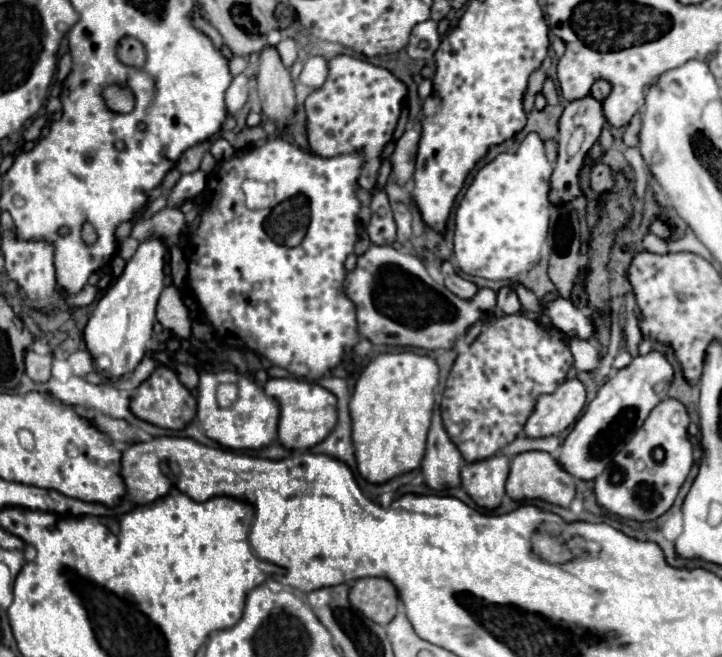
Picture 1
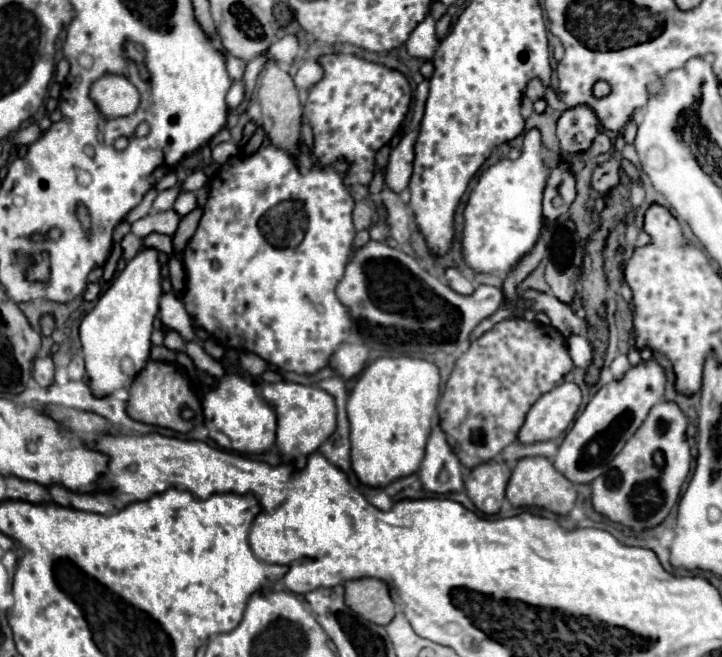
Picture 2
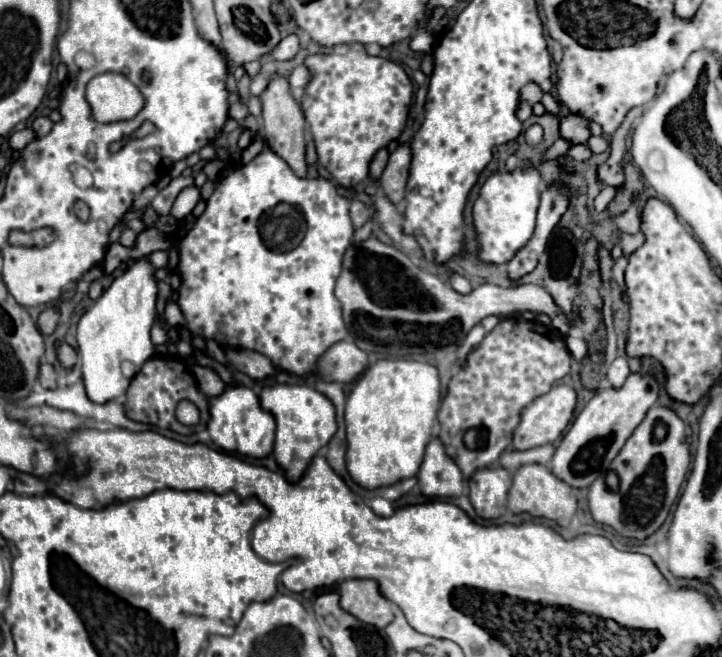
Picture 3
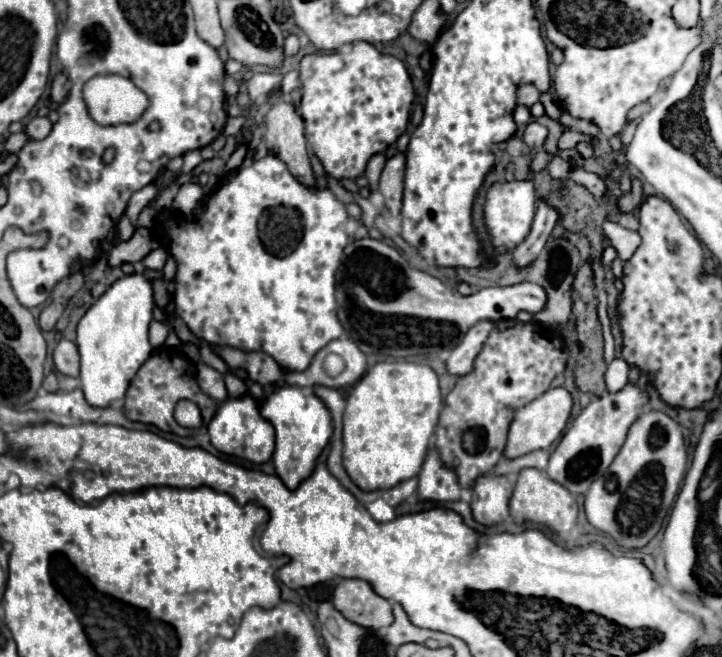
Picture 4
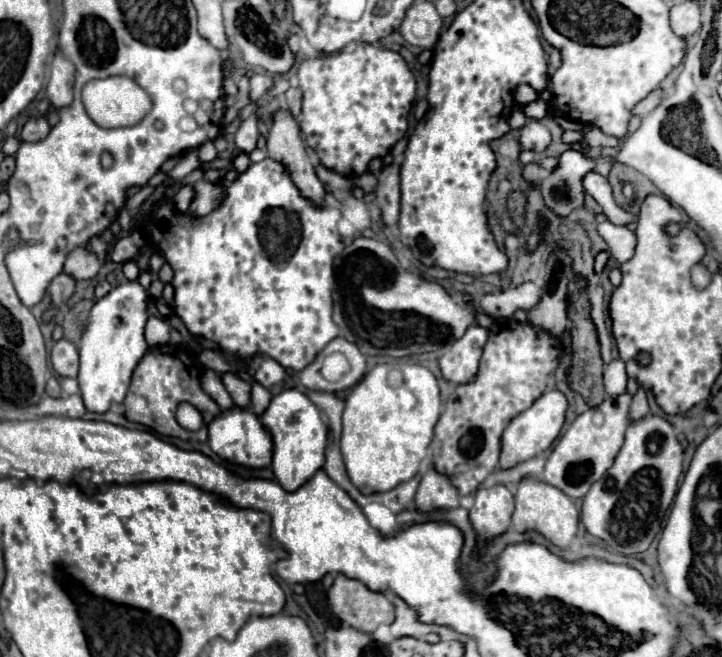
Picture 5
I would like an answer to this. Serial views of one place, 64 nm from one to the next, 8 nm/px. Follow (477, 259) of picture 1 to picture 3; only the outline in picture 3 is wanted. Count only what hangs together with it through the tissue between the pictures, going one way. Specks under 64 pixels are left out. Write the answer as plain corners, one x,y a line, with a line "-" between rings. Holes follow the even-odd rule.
534,124
534,126
530,126
530,128
524,132
524,136
526,136
526,144
532,146
532,148
536,148
536,146
540,144
540,140
542,140
542,128
-
524,162
520,164
514,172
492,172
486,182
480,186
480,194
472,206
472,218
474,218
474,230
476,230
476,240
480,244
478,248
478,260
484,264
506,264
508,260
512,260
512,256
524,248
524,244
528,244
528,240
532,238
532,232
536,228
536,212
538,212
538,204
540,204
540,172

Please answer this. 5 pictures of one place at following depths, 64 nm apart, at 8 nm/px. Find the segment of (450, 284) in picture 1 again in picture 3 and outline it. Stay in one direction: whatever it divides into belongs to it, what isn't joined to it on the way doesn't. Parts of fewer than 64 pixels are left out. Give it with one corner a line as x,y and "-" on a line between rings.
457,273
452,274
449,280
454,290
456,290
460,294
465,295
472,291
470,282
468,282
465,277

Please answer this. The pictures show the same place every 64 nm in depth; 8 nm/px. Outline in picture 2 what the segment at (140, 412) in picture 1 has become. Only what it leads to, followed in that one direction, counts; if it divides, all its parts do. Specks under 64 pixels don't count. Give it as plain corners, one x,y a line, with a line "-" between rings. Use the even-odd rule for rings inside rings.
148,362
144,370
136,376
136,380
130,386
130,398
128,398
128,414
130,418
154,424
162,428
170,428
176,432
188,432
202,424
202,412
200,412
200,396
196,396
192,382
182,374
182,368
178,364
164,364
164,362
-
190,408
194,412
192,420
182,418
182,410

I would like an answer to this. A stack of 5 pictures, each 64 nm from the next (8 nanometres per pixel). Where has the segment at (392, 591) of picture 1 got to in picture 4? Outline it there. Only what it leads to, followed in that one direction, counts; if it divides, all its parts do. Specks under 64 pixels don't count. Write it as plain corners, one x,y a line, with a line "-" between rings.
340,580
332,594
334,606
350,620
366,628
392,624
392,606
378,596
366,580

